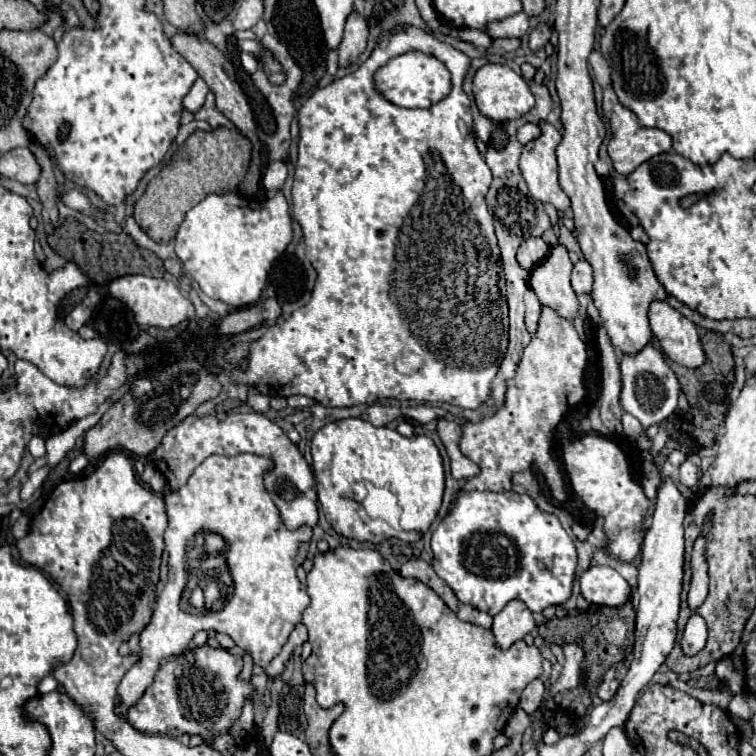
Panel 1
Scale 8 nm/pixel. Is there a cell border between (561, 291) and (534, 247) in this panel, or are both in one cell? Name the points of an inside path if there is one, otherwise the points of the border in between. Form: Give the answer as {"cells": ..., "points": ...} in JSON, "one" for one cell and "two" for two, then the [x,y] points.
{"cells":"two","points":[[531,272],[534,267],[537,267],[548,257],[551,246]]}

